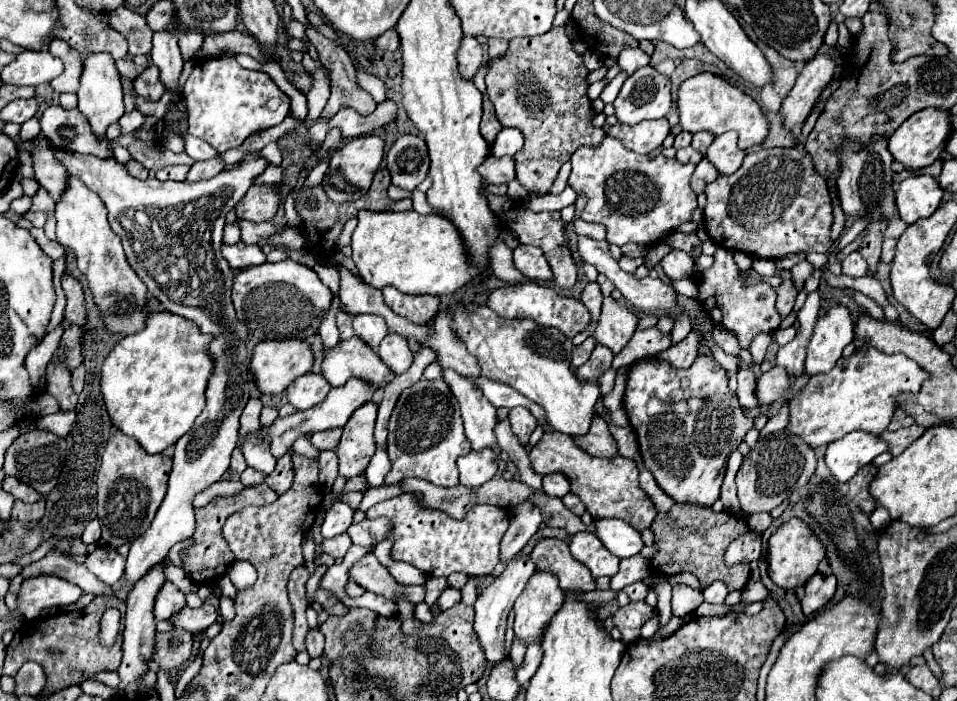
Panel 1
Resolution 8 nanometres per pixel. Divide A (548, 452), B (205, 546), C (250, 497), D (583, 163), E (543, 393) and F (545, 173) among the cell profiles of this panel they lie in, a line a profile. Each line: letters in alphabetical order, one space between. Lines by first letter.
A
B C
D
E
F

